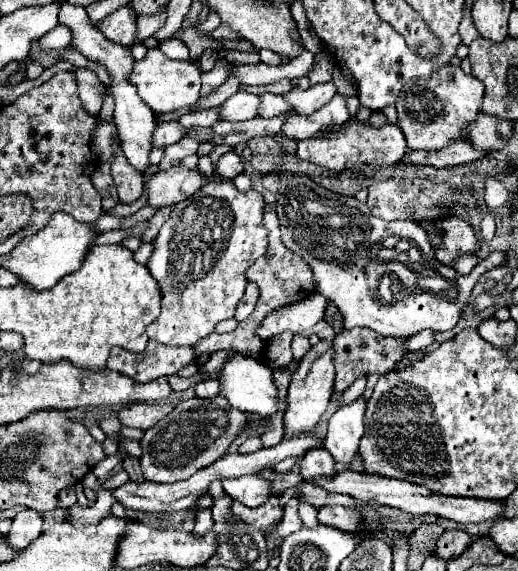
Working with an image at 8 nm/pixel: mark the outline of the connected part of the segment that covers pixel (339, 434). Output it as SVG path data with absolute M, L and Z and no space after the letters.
M359 396L347 406L341 406L329 420L329 432L325 438L325 448L331 456L343 464L349 464L359 448L363 436L363 414L367 400Z

